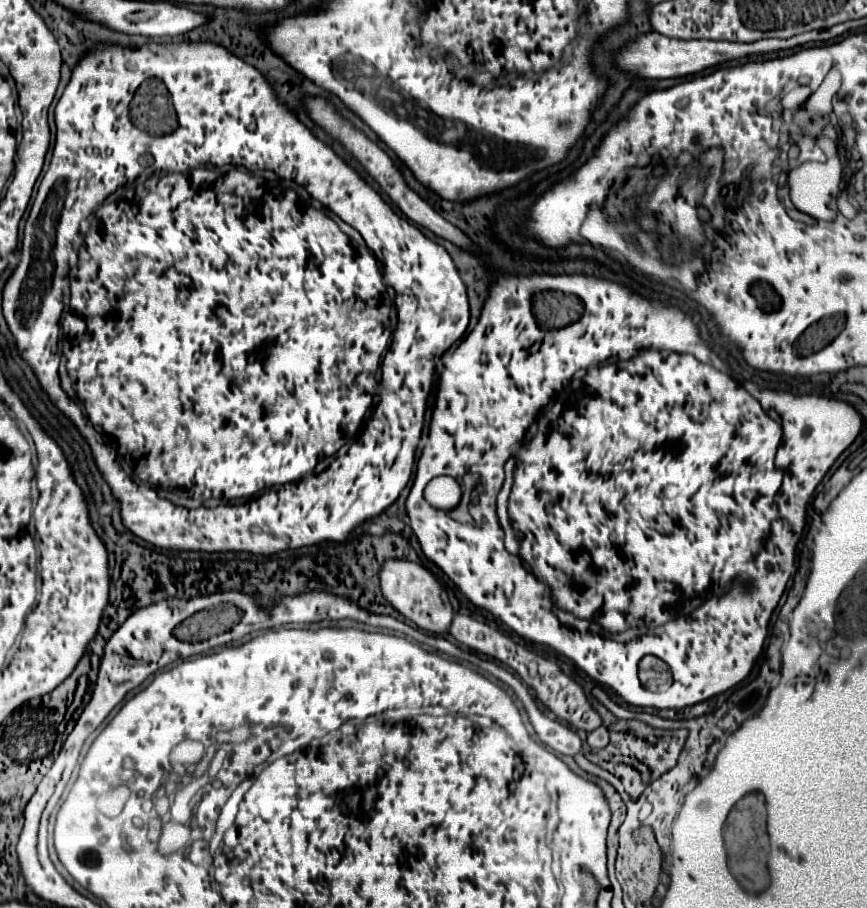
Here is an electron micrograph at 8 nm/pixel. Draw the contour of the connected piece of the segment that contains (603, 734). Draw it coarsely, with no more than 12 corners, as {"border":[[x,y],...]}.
{"border":[[604,725],[588,733],[588,745],[602,749],[608,745],[608,729]]}

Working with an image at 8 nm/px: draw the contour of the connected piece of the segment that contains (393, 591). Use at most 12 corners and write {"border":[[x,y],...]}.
{"border":[[386,559],[386,601],[428,633],[446,633],[452,605],[420,563]]}

